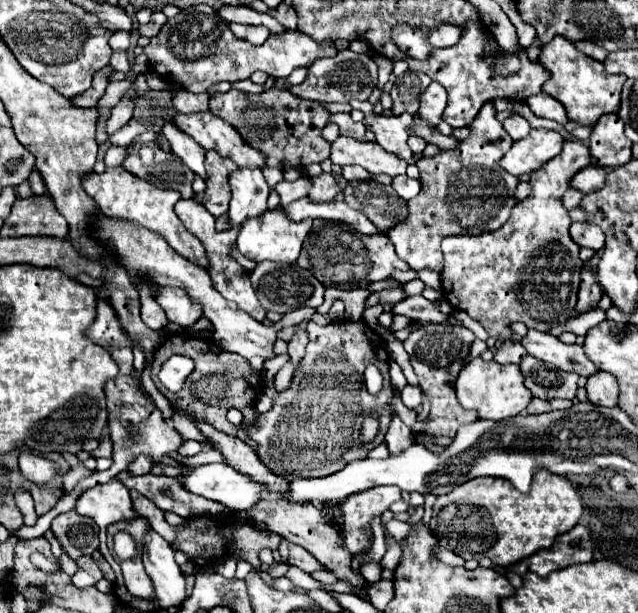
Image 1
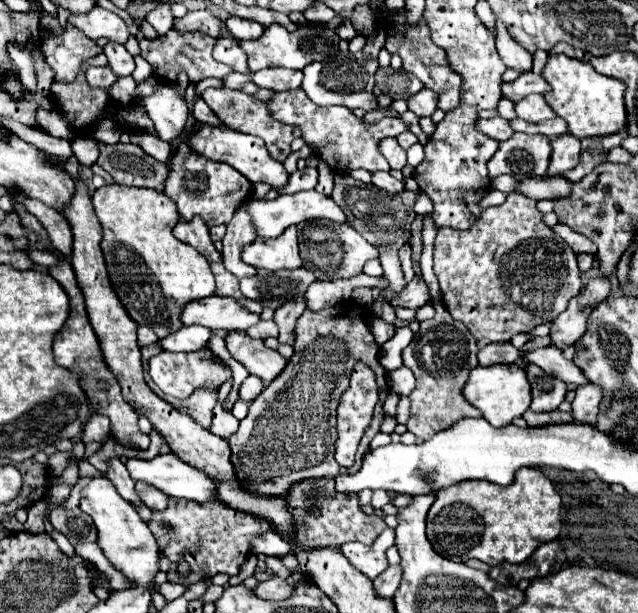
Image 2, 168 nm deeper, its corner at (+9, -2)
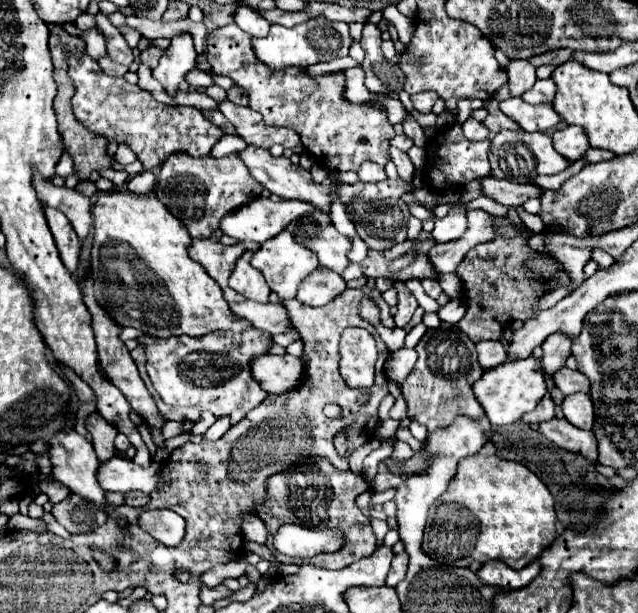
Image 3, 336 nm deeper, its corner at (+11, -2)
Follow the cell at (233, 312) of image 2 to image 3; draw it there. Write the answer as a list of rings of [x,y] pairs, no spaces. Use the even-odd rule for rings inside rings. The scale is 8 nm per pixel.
[[[246,300],[240,304],[230,304],[230,308],[240,318],[246,318],[256,328],[266,330],[270,334],[282,334],[292,324],[282,304],[258,304],[258,302]]]

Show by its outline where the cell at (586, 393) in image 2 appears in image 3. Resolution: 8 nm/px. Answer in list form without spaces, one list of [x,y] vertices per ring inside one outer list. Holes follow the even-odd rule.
[[[572,394],[566,396],[562,402],[562,410],[564,410],[564,418],[584,430],[592,430],[594,424],[594,408],[592,408],[592,400],[588,394]]]

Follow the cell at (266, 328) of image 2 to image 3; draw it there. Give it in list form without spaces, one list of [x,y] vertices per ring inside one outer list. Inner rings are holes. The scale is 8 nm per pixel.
[[[98,192],[98,202],[92,208],[94,214],[94,244],[92,244],[92,280],[94,296],[108,316],[120,326],[138,328],[156,338],[170,336],[206,336],[216,330],[242,332],[250,322],[240,320],[228,312],[228,302],[222,296],[220,286],[188,256],[192,238],[180,220],[176,220],[154,194],[136,196],[130,192]]]

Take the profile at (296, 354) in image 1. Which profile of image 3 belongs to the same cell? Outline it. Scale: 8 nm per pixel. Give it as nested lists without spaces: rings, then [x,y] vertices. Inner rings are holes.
[[[320,266],[316,268],[316,272],[306,276],[306,280],[302,280],[296,298],[310,306],[324,306],[344,290],[346,290],[346,282],[342,280],[342,276]]]

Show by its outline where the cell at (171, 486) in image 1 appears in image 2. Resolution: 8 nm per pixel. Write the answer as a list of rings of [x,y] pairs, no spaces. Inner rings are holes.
[[[138,480],[136,482],[136,492],[148,508],[152,508],[152,510],[166,510],[168,508],[170,498],[164,492],[158,492],[158,488],[154,488],[152,484],[146,484],[146,482]]]

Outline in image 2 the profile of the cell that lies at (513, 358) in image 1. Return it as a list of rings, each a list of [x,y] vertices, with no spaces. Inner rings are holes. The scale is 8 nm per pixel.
[[[488,344],[478,352],[478,362],[482,366],[492,364],[516,364],[520,360],[520,352],[510,344]]]

